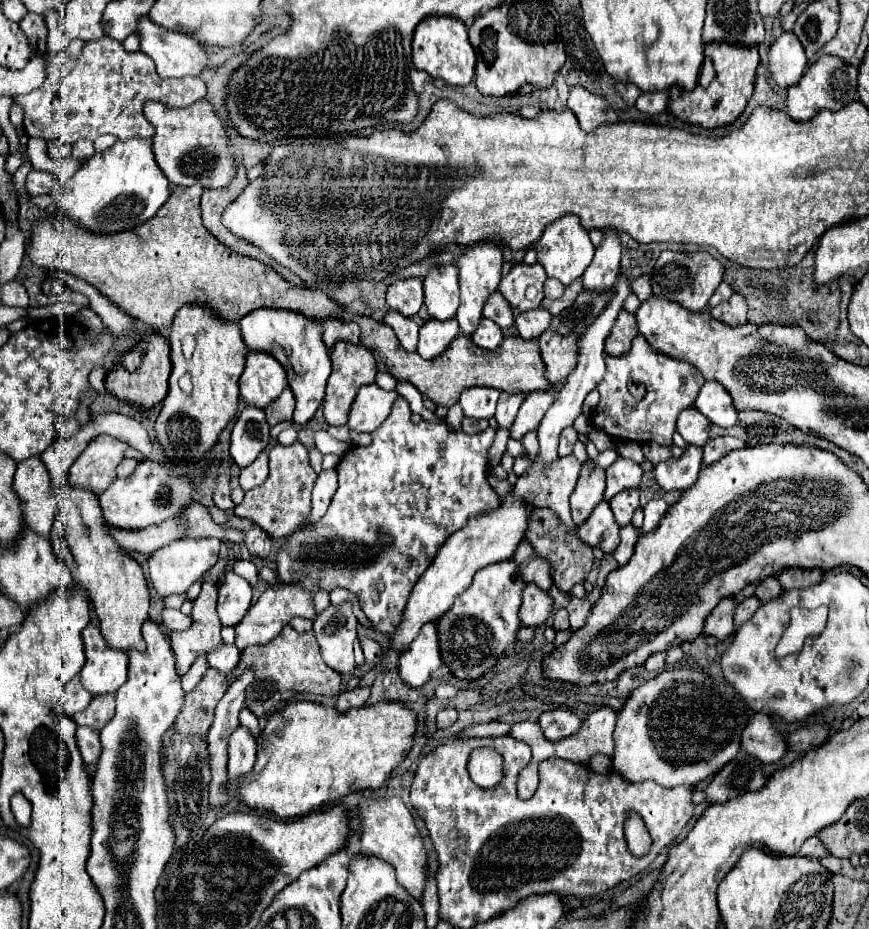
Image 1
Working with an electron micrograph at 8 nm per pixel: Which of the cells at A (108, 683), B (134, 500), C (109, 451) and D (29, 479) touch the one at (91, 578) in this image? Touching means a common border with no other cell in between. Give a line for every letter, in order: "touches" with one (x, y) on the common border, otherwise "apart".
A: touches (109, 643)
B: touches (102, 512)
C: touches (85, 486)
D: touches (55, 515)

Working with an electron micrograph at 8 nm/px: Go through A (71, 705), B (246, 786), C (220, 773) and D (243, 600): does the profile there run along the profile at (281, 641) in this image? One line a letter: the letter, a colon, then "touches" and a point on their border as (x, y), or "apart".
A: apart
B: touches (282, 705)
C: touches (248, 684)
D: apart

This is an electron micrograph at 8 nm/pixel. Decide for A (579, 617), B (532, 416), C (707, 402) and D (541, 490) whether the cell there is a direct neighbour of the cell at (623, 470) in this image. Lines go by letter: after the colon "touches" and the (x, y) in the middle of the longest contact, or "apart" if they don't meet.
A: apart
B: apart
C: apart
D: apart

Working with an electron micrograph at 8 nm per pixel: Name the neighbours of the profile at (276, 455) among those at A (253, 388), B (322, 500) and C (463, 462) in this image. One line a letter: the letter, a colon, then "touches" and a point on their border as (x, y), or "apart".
A: apart
B: touches (311, 499)
C: touches (296, 530)

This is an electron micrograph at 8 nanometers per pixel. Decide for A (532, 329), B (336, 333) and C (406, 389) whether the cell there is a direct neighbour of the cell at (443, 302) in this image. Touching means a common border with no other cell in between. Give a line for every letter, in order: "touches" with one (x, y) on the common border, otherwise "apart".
A: apart
B: apart
C: apart

